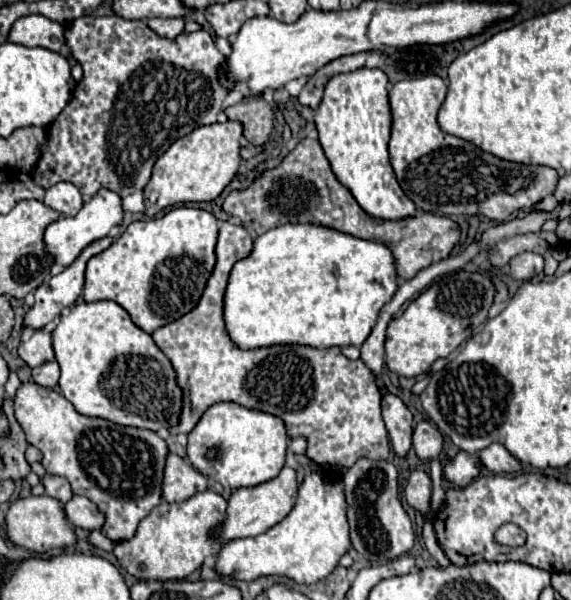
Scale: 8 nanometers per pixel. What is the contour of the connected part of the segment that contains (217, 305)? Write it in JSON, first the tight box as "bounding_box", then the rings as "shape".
{"bounding_box":[152,221,388,467],"shape":[[[230,221],[220,223],[222,229],[218,233],[218,245],[216,245],[216,267],[212,277],[206,283],[206,291],[200,299],[200,303],[186,313],[184,317],[160,327],[152,333],[156,345],[164,351],[164,355],[172,361],[178,385],[184,389],[184,411],[180,417],[180,423],[172,427],[172,433],[190,433],[204,411],[220,401],[234,401],[248,409],[258,409],[264,413],[272,413],[280,417],[286,425],[288,437],[306,437],[308,449],[306,455],[318,463],[318,465],[340,465],[340,467],[352,467],[358,459],[386,459],[388,457],[388,431],[382,421],[382,409],[380,409],[380,393],[374,373],[364,365],[364,361],[350,361],[342,355],[340,347],[330,349],[316,349],[306,345],[272,345],[272,347],[260,347],[260,349],[240,349],[224,329],[224,289],[228,285],[230,269],[236,265],[236,261],[242,261],[242,257],[250,255],[250,249],[254,245],[252,235],[242,225],[234,225]]]}

